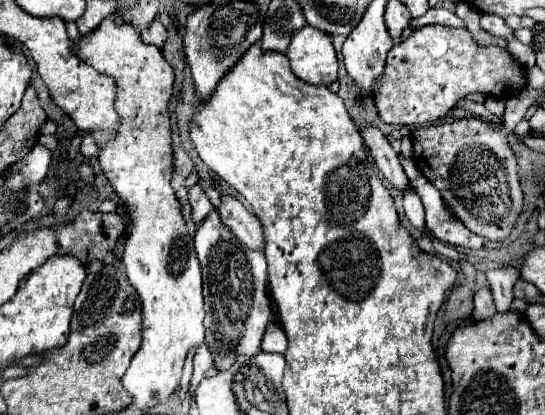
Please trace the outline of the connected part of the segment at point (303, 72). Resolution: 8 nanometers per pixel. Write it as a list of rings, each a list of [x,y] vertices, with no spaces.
[[[305,25],[291,37],[287,57],[293,73],[305,83],[329,87],[337,79],[339,63],[331,37],[311,25]]]

